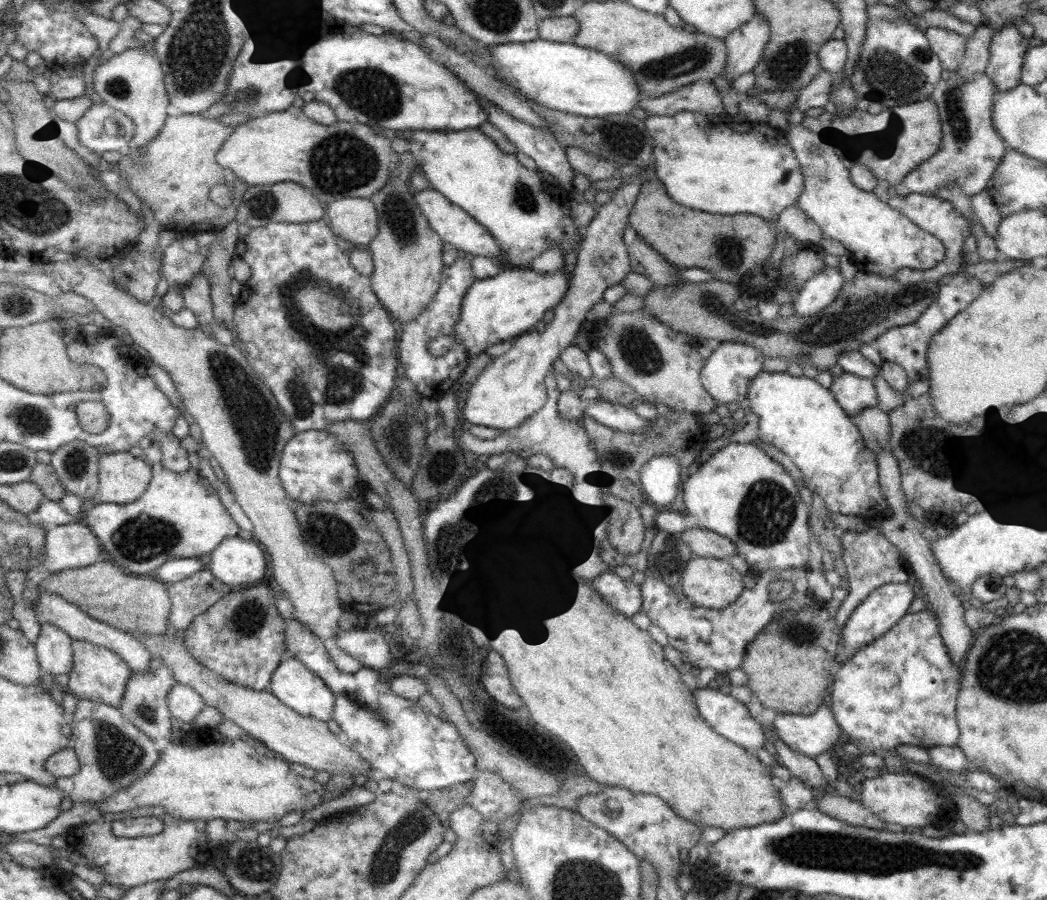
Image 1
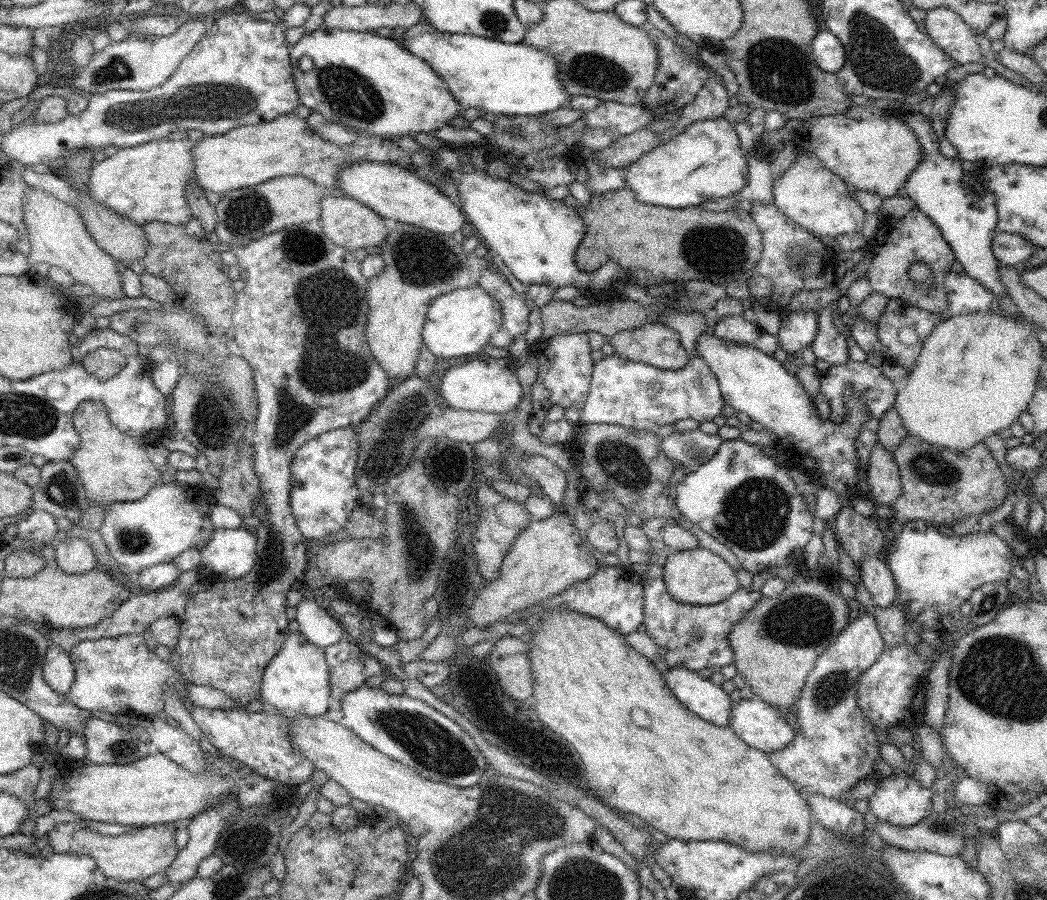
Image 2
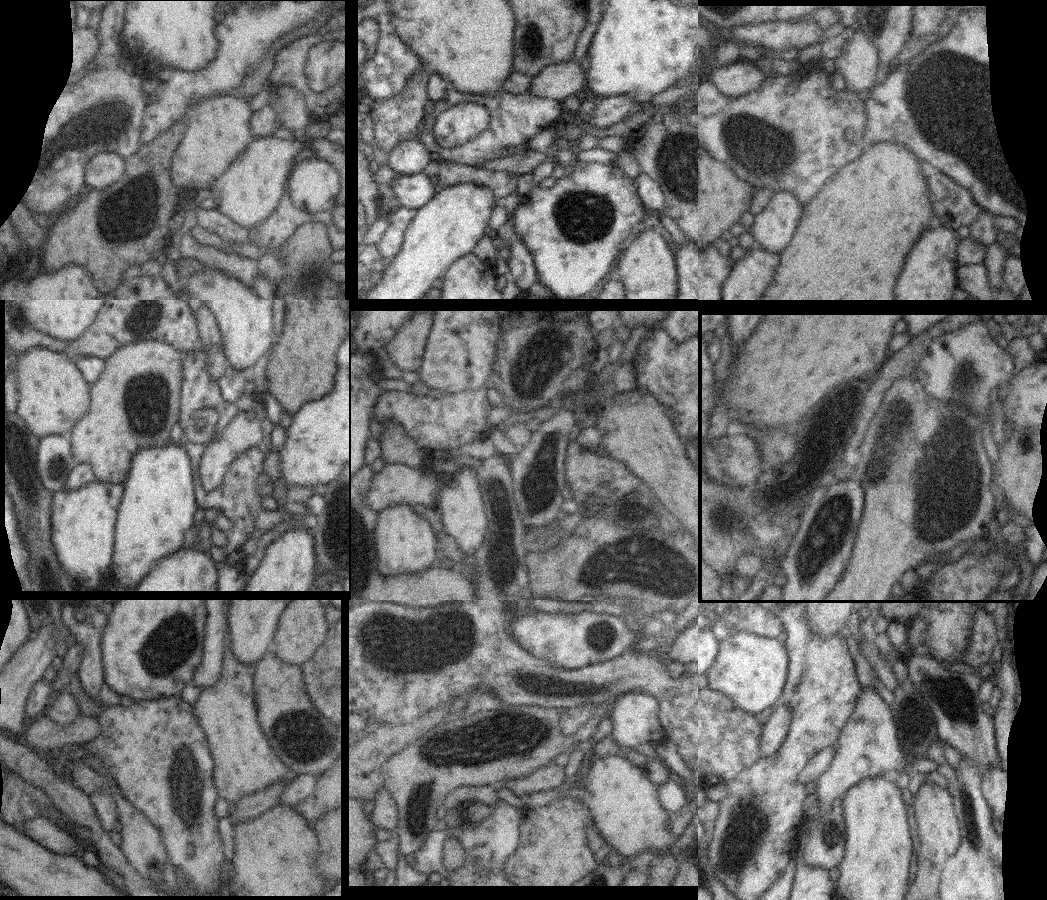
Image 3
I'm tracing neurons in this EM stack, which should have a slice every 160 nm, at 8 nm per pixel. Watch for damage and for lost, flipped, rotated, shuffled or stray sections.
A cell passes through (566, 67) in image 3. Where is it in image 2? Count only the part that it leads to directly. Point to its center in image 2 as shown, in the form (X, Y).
(884, 483)

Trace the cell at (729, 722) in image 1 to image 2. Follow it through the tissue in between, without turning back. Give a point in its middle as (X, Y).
(701, 697)

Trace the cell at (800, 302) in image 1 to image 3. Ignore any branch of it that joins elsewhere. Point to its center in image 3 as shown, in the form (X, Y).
(413, 191)

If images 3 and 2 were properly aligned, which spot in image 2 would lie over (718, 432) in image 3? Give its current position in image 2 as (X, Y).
(546, 642)

